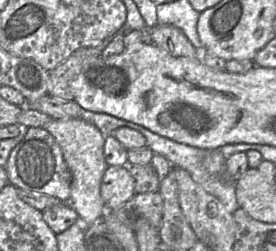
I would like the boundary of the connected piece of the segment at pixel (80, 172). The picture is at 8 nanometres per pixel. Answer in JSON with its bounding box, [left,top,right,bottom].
[43,118,108,228]

